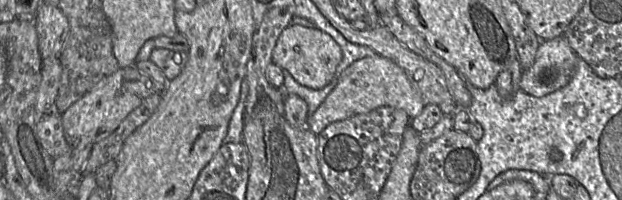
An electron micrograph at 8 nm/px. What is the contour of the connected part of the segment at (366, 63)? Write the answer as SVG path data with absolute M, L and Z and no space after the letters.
M376 54L352 63L346 68L333 91L319 108L307 119L307 127L319 135L328 125L365 114L382 106L404 110L412 120L423 111L425 103L420 93L412 86L402 68L393 61Z

